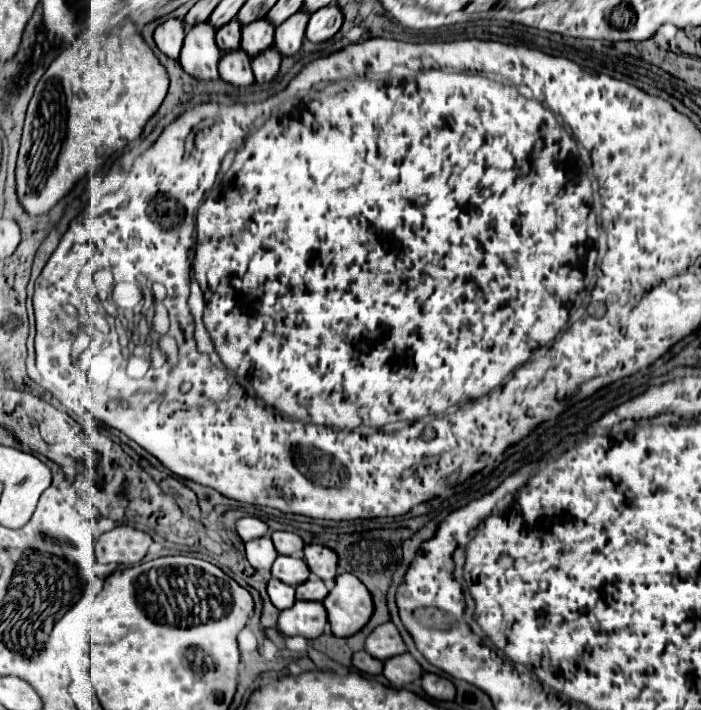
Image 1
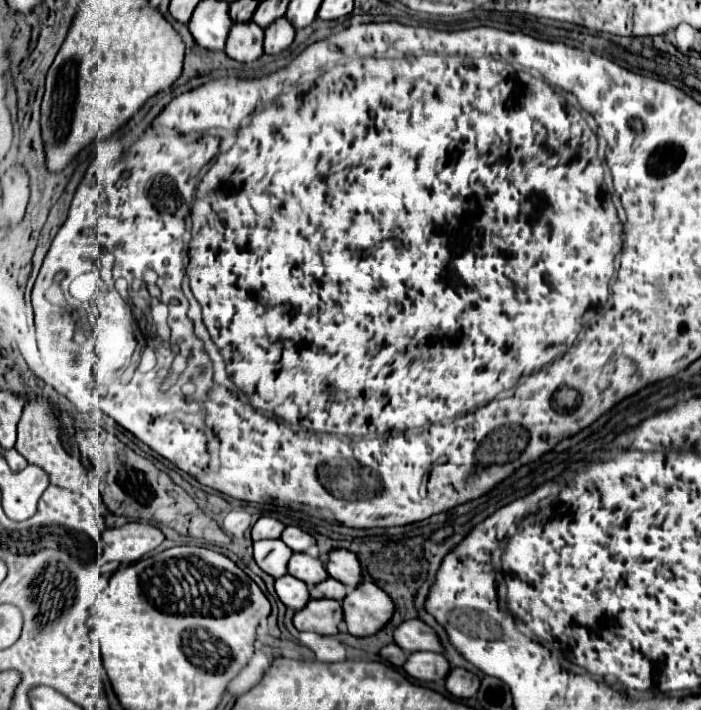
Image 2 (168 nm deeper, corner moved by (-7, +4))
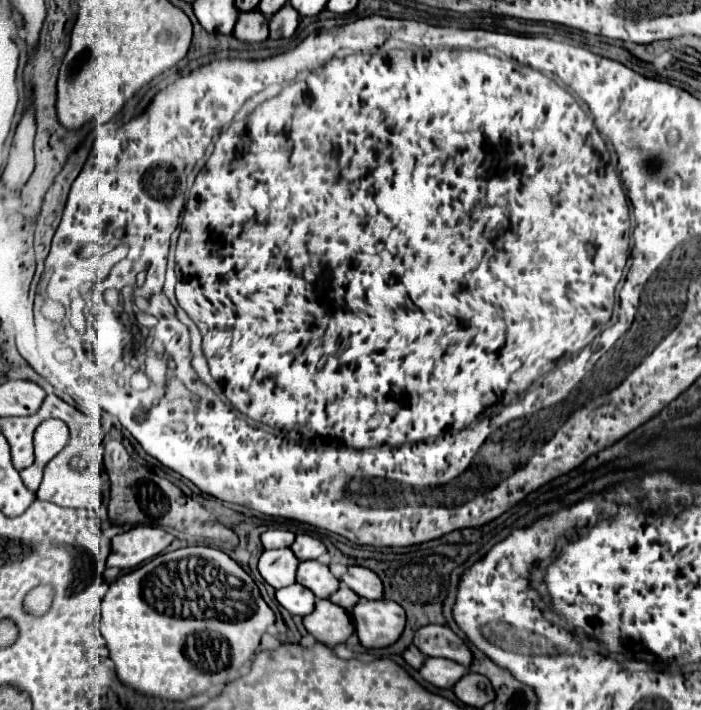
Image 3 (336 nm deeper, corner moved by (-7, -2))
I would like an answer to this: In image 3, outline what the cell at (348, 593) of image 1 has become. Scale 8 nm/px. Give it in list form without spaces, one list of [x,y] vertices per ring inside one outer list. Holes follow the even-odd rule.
[[[359,598],[351,610],[355,632],[365,648],[385,648],[397,642],[405,628],[405,610],[391,600]]]

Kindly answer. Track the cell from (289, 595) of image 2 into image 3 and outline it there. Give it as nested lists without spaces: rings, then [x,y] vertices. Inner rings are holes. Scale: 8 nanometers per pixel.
[[[291,584],[291,586],[285,586],[281,590],[277,590],[277,602],[291,614],[297,614],[297,616],[307,616],[313,612],[315,608],[315,596],[303,588],[301,584]]]

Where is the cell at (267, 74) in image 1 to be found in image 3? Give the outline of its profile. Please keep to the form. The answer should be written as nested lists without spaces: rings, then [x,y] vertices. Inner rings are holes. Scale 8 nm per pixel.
[[[291,4],[283,6],[275,16],[269,18],[269,38],[271,40],[283,40],[291,38],[297,30],[299,24],[299,14],[291,8]]]

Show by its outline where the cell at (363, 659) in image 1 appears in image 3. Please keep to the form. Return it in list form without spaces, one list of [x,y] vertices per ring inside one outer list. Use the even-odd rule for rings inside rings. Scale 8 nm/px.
[[[411,644],[411,646],[407,646],[407,650],[403,652],[403,660],[411,666],[411,668],[421,668],[421,664],[423,664],[423,654]]]

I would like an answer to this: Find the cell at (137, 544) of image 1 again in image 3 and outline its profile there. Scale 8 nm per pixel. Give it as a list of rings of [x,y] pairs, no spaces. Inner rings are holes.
[[[135,526],[129,532],[111,538],[111,554],[107,566],[117,566],[123,570],[137,568],[145,560],[161,554],[173,540],[173,534],[163,528]]]

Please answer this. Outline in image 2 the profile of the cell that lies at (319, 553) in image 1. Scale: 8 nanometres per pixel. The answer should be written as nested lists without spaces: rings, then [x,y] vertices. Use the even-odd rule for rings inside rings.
[[[331,550],[327,572],[331,578],[343,582],[349,588],[355,588],[361,582],[361,564],[359,558],[349,550]]]

